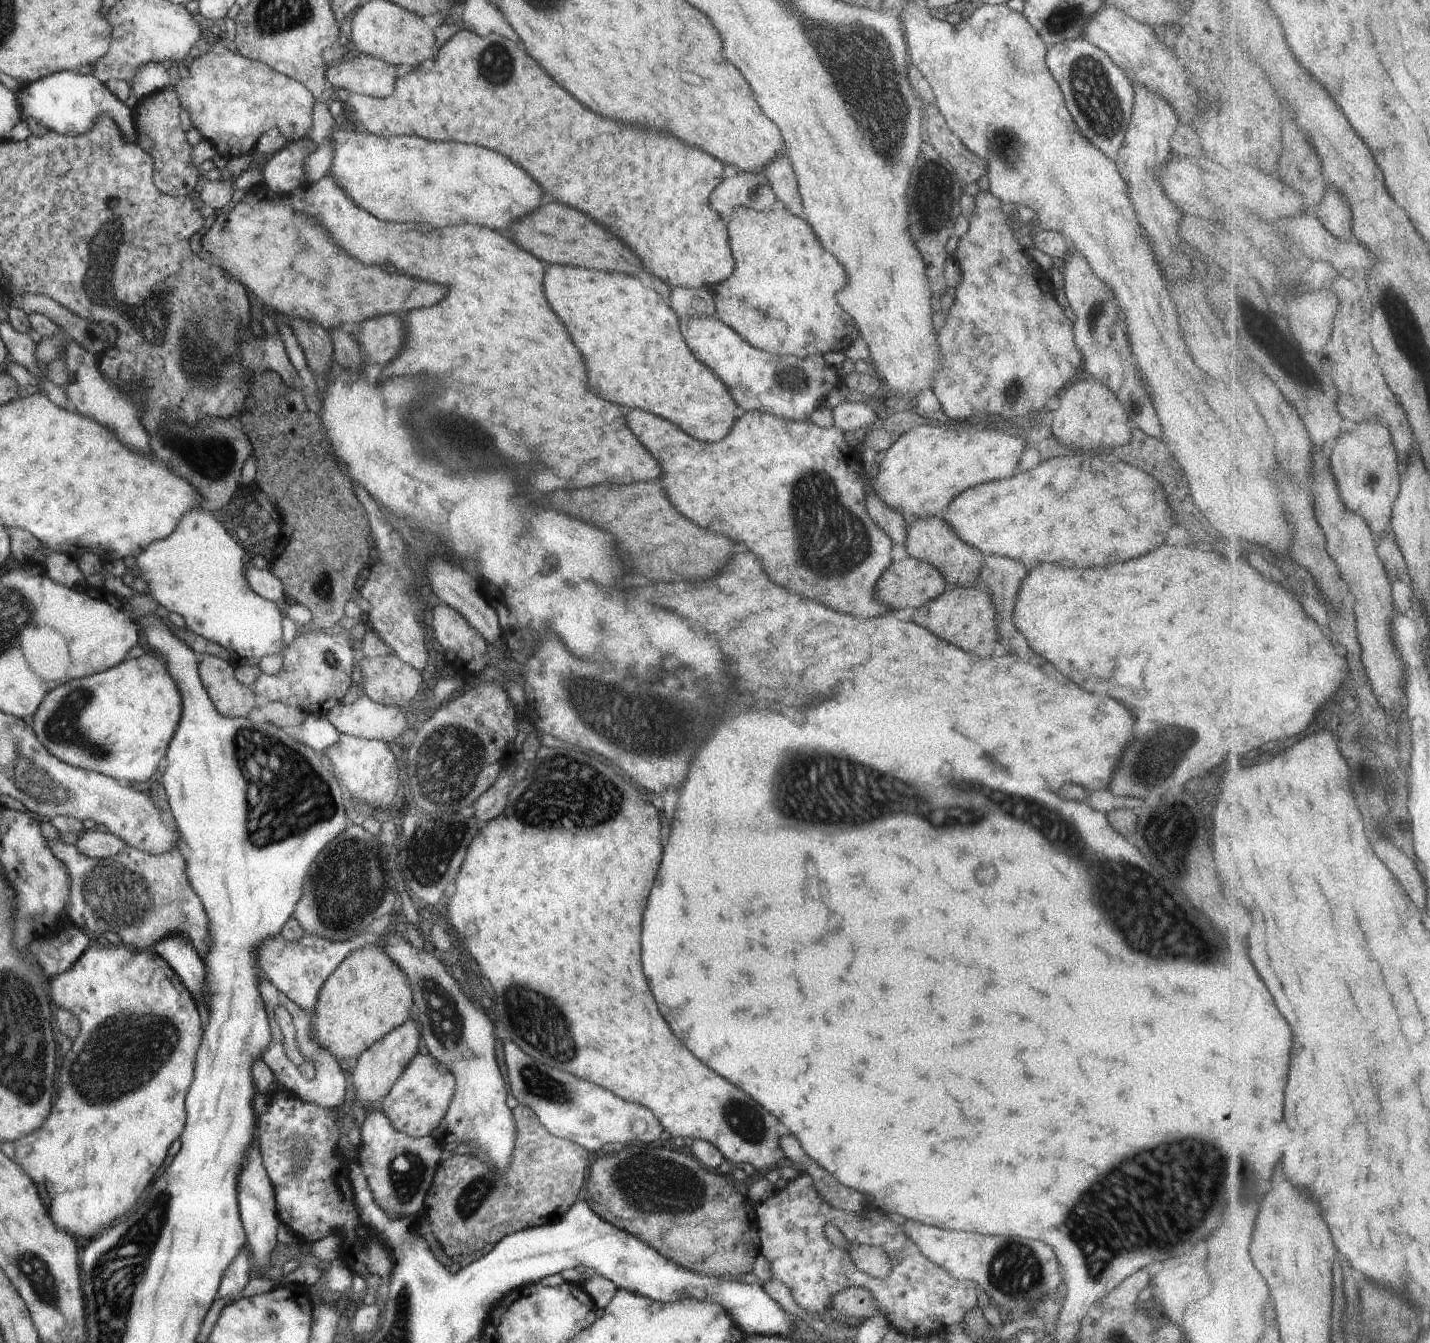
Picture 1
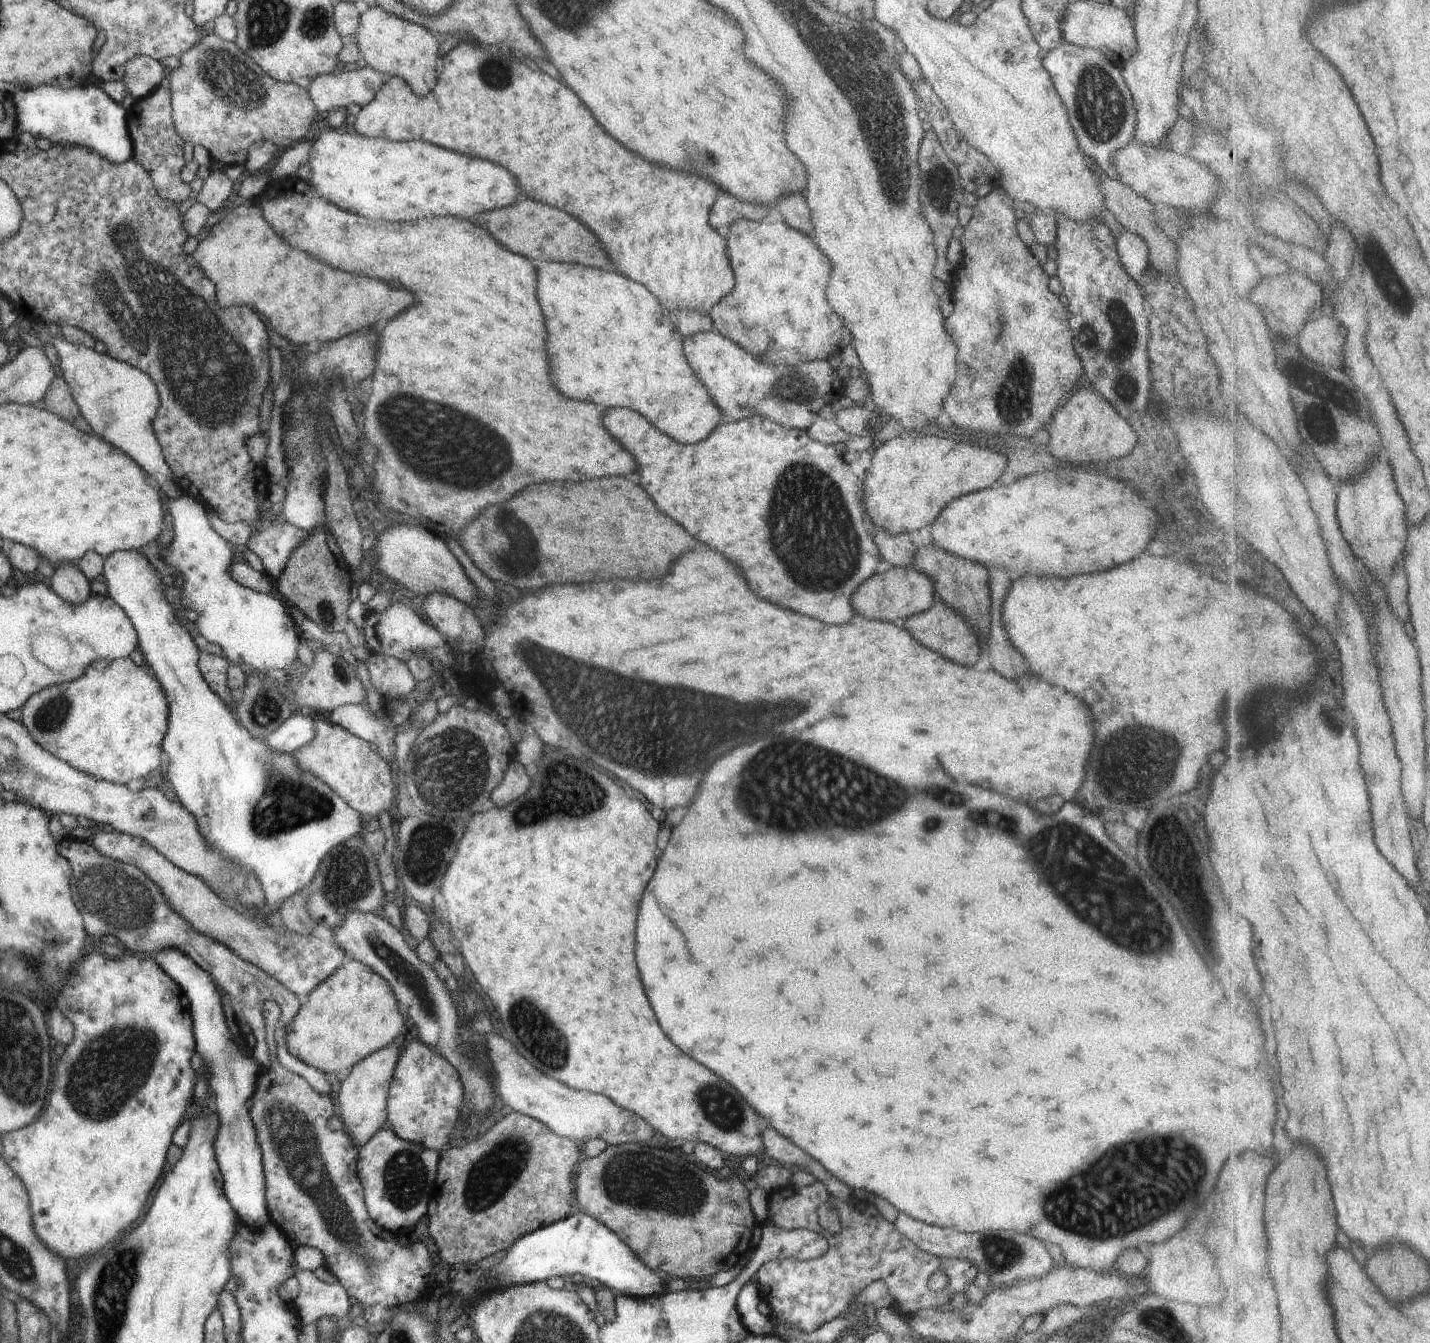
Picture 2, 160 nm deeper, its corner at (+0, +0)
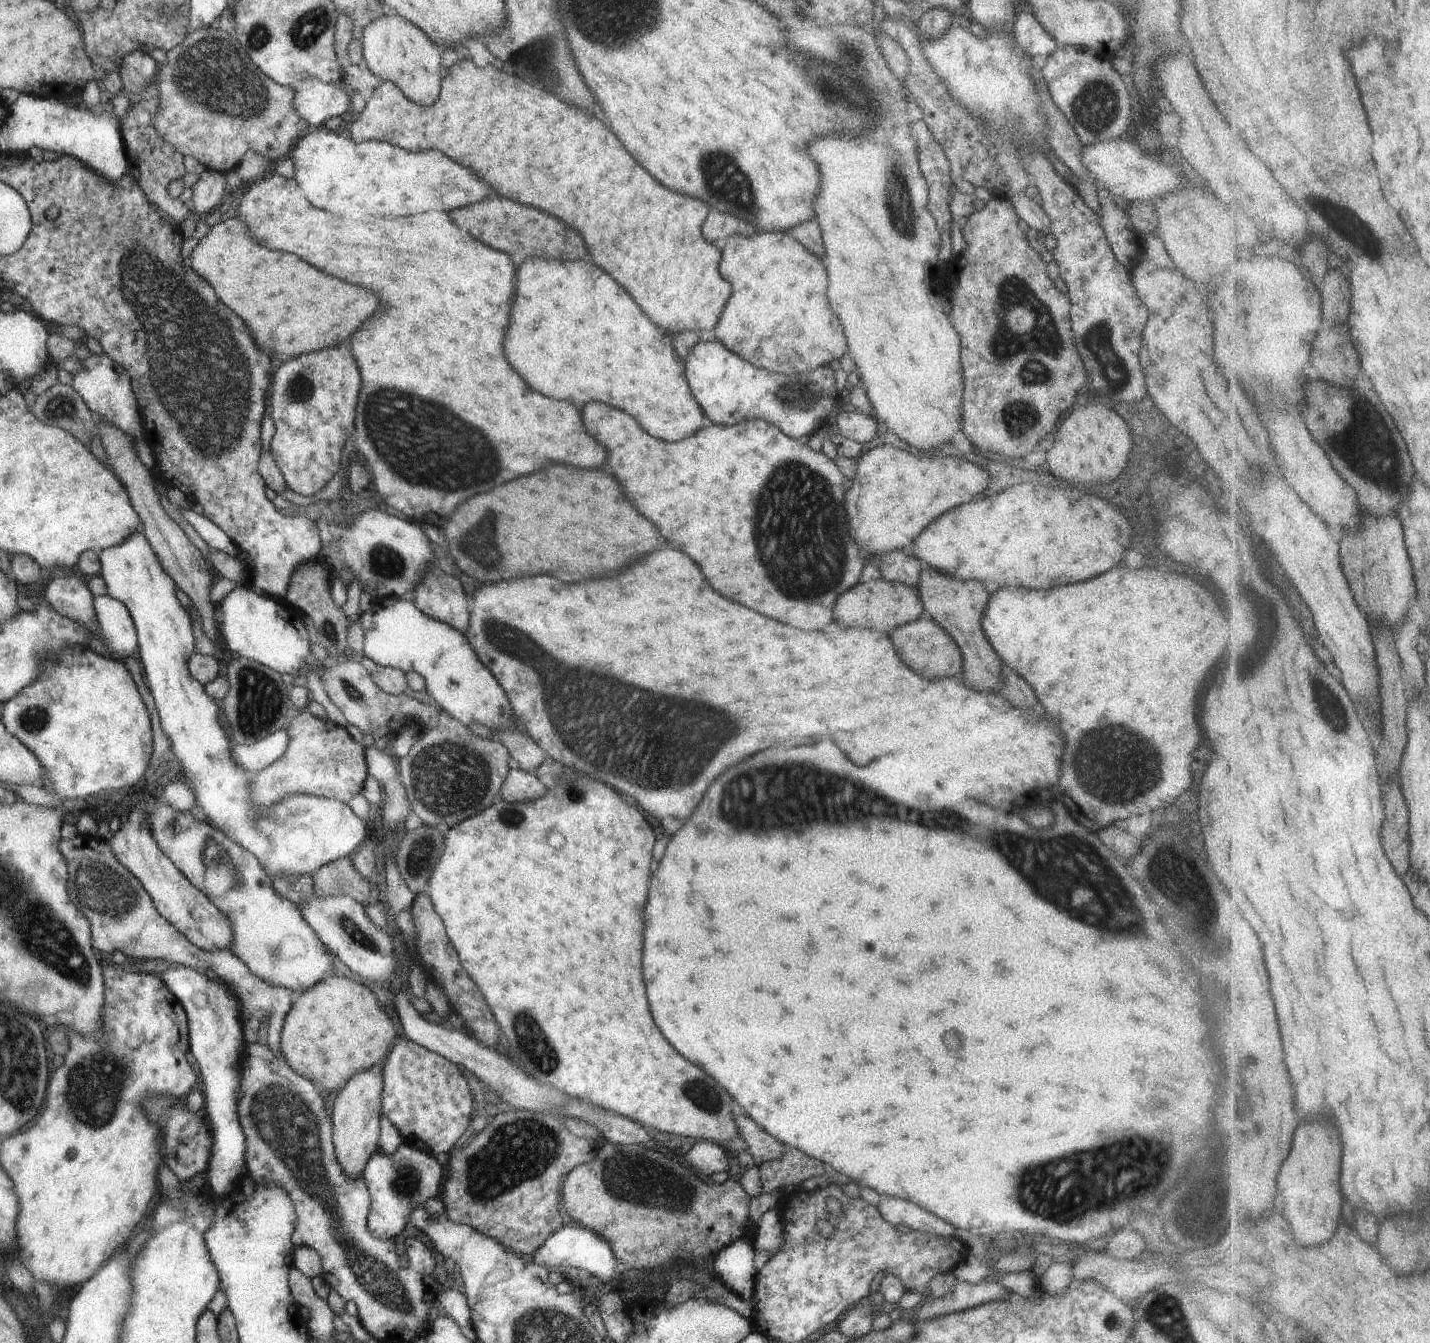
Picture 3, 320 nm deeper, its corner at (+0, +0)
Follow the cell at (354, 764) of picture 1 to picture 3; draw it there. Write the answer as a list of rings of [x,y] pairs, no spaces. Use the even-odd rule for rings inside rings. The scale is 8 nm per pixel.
[[[299,710],[288,719],[286,730],[289,734],[289,746],[279,759],[270,763],[259,773],[250,774],[250,804],[254,809],[267,809],[290,795],[314,795],[327,799],[334,799],[344,804],[353,796],[361,794],[364,779],[368,776],[365,750],[358,736],[349,728],[338,726],[332,721],[325,721],[314,717],[309,710]]]

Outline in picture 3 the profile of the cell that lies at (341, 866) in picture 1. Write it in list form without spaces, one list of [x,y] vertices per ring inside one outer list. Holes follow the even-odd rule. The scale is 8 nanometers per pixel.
[[[349,856],[324,865],[315,870],[312,876],[313,892],[319,897],[342,894],[353,898],[364,906],[368,905],[370,879],[355,871]]]

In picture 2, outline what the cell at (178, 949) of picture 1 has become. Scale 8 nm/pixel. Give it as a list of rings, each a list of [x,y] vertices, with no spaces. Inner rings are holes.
[[[178,949],[158,951],[153,962],[170,976],[186,995],[192,1015],[195,1052],[200,1054],[203,1064],[210,1070],[208,1086],[214,1092],[219,1120],[213,1145],[216,1162],[223,1178],[222,1188],[225,1197],[246,1226],[256,1228],[264,1226],[270,1220],[266,1206],[262,1153],[247,1106],[247,1100],[254,1094],[257,1086],[260,1064],[249,1053],[244,1042],[243,1048],[239,1047],[234,1034],[225,1024],[218,986],[202,967],[194,964],[191,958]]]

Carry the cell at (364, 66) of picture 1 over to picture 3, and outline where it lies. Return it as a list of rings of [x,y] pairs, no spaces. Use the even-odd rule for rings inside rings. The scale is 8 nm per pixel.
[[[317,78],[304,79],[294,90],[293,107],[311,129],[323,128],[332,116],[344,114],[352,107],[351,97],[341,88],[341,84],[328,84]]]

